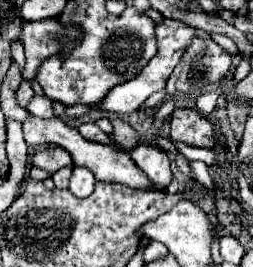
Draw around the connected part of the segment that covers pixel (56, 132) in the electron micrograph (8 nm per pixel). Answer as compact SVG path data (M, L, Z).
M28 116L22 122L22 130L24 130L24 138L28 148L44 148L44 146L60 146L66 148L72 154L74 166L86 166L98 180L102 182L120 182L132 188L152 188L152 184L148 182L148 178L144 178L144 174L140 174L140 170L136 170L134 162L128 158L128 152L118 150L116 146L106 146L106 144L96 144L86 140L76 128L70 128L64 120L52 116L52 118L36 118L36 116Z

